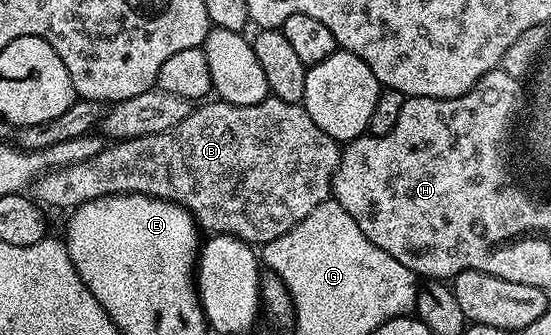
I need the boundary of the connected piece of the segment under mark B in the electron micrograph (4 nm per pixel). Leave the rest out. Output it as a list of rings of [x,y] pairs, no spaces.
[[[270,94],[253,106],[227,104],[221,99],[216,99],[214,101],[215,104],[207,103],[211,102],[203,102],[198,106],[192,107],[189,118],[185,118],[185,122],[177,122],[177,126],[173,126],[173,130],[161,130],[161,134],[145,134],[141,138],[117,140],[108,143],[97,154],[93,154],[93,158],[85,158],[85,162],[73,162],[71,166],[52,168],[44,172],[33,185],[34,199],[48,209],[51,207],[74,210],[85,202],[93,202],[97,198],[116,196],[117,194],[152,196],[153,198],[168,200],[174,204],[180,204],[194,218],[196,225],[204,233],[236,236],[238,240],[244,240],[245,243],[252,246],[262,246],[273,242],[273,238],[281,238],[281,234],[293,230],[293,226],[297,226],[297,222],[301,222],[301,218],[305,218],[311,211],[317,210],[317,206],[321,206],[321,202],[332,199],[331,183],[333,182],[333,174],[339,165],[341,144],[340,141],[329,138],[329,134],[325,134],[325,130],[321,130],[321,126],[317,126],[317,122],[313,122],[313,118],[309,118],[309,114],[302,104],[285,102],[281,98]]]

